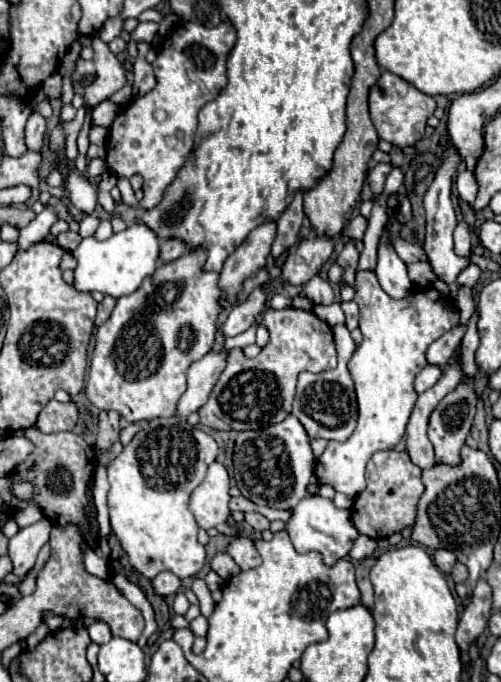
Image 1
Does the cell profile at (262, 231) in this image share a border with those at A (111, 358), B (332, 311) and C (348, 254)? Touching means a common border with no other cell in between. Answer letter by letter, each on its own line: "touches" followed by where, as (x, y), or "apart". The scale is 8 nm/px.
A: touches (221, 290)
B: apart
C: apart

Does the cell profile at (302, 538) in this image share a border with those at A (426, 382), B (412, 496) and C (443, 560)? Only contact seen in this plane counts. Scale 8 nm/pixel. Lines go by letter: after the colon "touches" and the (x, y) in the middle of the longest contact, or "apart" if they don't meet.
A: apart
B: touches (353, 523)
C: apart

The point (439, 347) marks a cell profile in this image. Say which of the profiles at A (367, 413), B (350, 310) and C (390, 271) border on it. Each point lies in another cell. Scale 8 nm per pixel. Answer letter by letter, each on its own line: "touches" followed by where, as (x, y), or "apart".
A: touches (437, 339)
B: apart
C: apart

